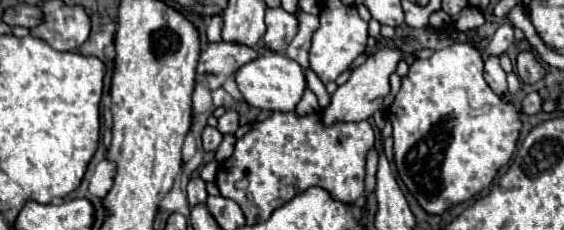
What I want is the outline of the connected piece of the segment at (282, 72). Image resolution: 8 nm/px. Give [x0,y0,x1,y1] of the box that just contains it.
[236,53,306,113]

